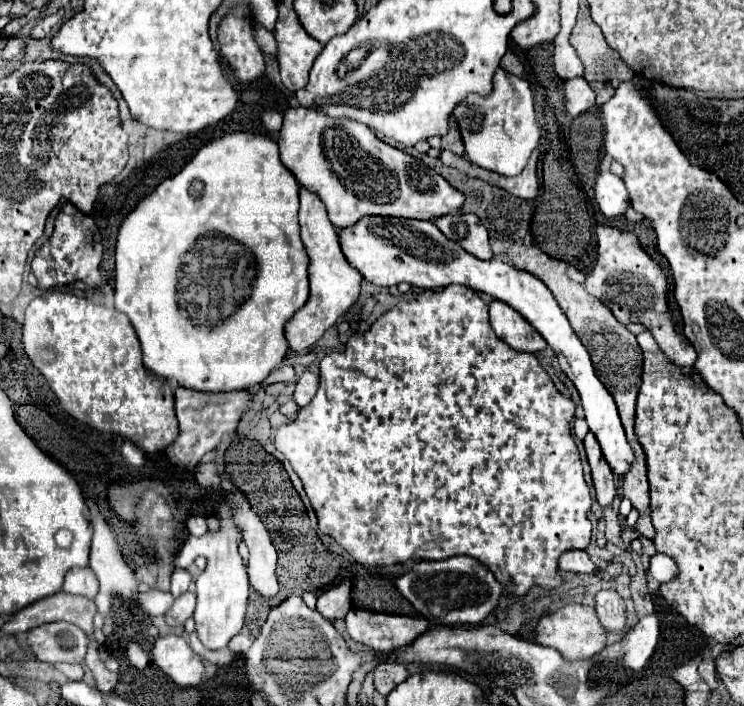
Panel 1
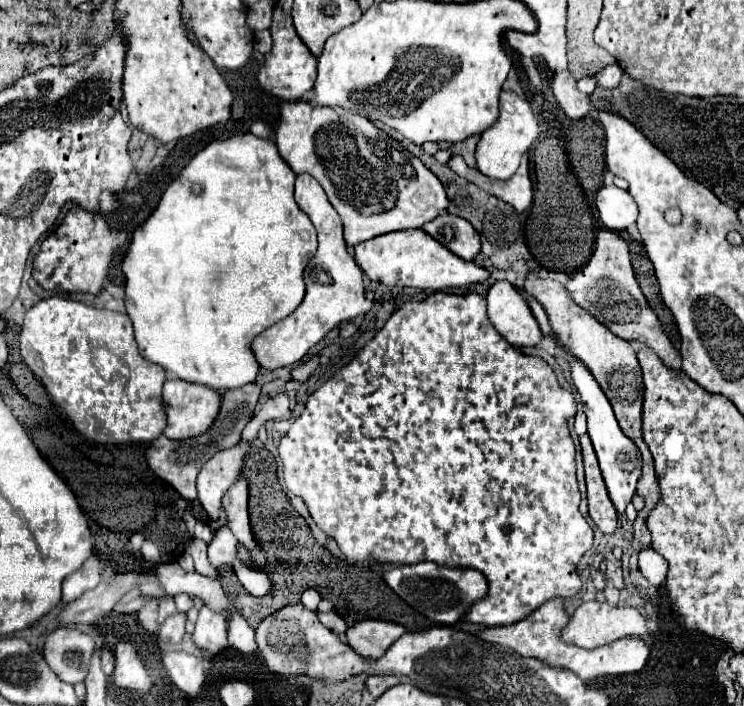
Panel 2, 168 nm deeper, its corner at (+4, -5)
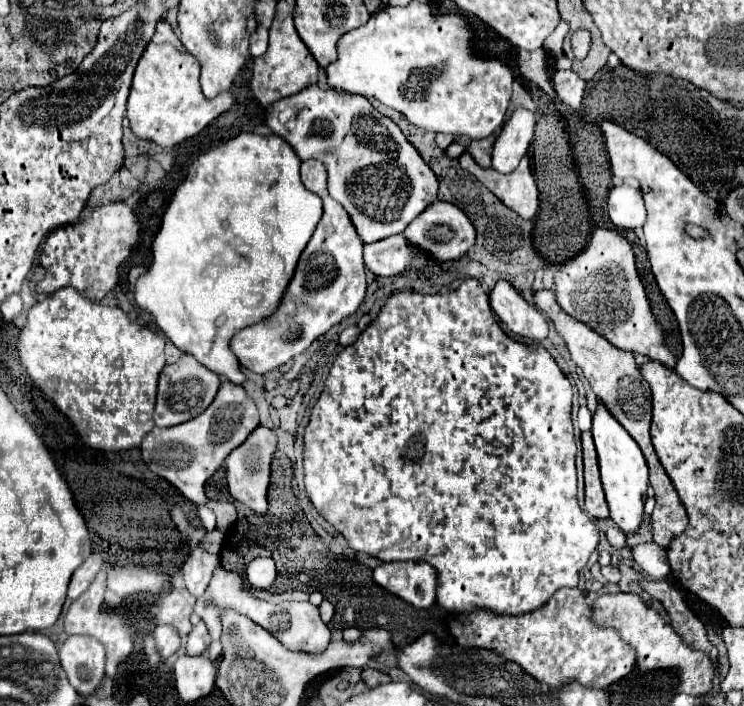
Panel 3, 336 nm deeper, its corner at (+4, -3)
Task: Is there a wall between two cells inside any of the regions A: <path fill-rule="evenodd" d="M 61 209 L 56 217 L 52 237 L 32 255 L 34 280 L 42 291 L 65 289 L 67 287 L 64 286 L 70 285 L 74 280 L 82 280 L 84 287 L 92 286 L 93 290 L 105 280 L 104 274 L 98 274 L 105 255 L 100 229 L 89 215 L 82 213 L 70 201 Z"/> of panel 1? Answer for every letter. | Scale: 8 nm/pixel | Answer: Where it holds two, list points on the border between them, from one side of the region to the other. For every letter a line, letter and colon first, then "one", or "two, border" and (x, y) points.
A: one

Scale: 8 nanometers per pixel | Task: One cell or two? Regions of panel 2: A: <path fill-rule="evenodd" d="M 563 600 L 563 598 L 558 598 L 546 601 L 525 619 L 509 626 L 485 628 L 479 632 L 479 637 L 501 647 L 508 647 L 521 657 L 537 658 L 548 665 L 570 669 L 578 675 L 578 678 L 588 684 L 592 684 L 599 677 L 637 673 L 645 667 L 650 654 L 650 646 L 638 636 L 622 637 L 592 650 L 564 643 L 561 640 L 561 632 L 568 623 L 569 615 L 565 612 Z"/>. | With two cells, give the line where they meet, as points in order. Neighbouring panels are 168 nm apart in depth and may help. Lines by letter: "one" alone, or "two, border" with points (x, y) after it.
A: one

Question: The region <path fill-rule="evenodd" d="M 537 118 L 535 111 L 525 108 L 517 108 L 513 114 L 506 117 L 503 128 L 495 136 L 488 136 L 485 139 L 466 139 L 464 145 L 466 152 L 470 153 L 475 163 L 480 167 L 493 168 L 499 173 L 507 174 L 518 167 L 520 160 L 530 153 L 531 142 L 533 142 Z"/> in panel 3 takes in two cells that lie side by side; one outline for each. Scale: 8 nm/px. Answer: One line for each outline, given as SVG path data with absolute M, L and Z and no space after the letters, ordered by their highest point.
M517 108L508 115L503 128L496 134L491 168L503 174L514 171L520 160L530 153L536 125L535 111Z
M496 135L478 140L466 139L464 143L466 148L465 151L470 153L475 163L478 163L480 167L491 168L491 154L495 141Z

